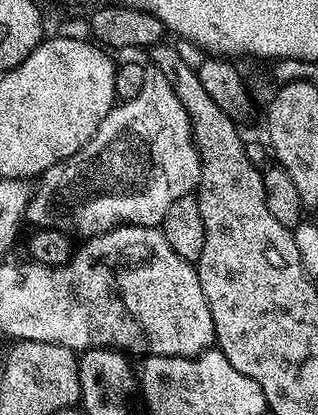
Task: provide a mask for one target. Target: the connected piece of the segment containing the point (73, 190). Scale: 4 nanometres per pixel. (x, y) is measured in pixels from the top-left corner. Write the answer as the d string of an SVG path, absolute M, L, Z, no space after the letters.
M148 66L146 83L138 98L130 98L113 106L102 126L98 126L94 138L90 138L82 150L63 164L50 166L39 177L37 184L40 185L37 188L35 185L28 202L26 220L36 228L57 228L77 237L80 235L80 238L101 236L111 228L122 228L126 224L155 228L163 223L170 206L178 198L195 193L199 180L200 149L192 135L190 118L182 102L178 102L178 94L170 90L170 82L166 82L162 70Z

